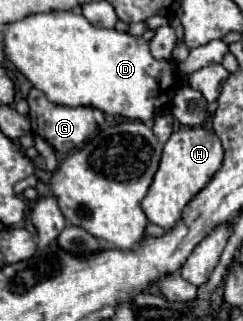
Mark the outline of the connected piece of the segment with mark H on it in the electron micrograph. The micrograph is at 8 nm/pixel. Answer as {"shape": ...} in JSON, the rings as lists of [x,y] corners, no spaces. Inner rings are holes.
{"shape":[[[180,128],[168,138],[164,144],[164,152],[160,158],[160,168],[154,176],[154,182],[142,200],[142,210],[150,222],[162,226],[164,230],[172,230],[180,220],[184,208],[190,200],[214,178],[214,174],[222,168],[224,148],[220,138],[206,128]]]}

